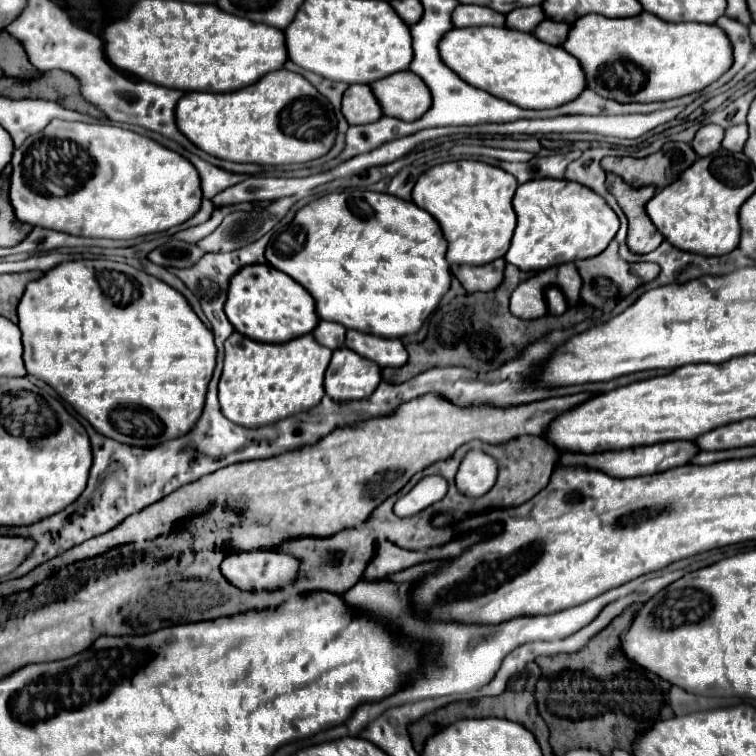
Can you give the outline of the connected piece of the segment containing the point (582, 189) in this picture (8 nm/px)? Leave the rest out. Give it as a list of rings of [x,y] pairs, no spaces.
[[[545,177],[545,179],[533,179],[533,181],[519,185],[513,197],[513,209],[517,213],[517,227],[515,227],[511,247],[505,259],[523,271],[543,271],[551,265],[595,257],[607,249],[607,245],[611,243],[611,239],[615,237],[619,229],[619,217],[615,215],[615,211],[607,205],[607,201],[601,195],[597,195],[585,185],[579,185],[567,179]]]

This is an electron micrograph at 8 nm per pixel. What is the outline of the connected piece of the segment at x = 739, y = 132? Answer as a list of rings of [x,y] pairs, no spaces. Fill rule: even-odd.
[[[733,125],[725,131],[725,139],[723,139],[723,147],[731,149],[731,151],[743,151],[743,145],[747,141],[747,125]]]

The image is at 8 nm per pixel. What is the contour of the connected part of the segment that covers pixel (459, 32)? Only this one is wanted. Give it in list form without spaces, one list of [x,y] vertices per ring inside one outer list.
[[[505,27],[451,29],[439,41],[443,63],[465,83],[483,89],[523,109],[551,109],[577,97],[583,87],[583,69],[565,49],[547,45],[531,33]]]

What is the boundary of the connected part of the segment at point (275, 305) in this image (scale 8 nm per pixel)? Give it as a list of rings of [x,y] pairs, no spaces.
[[[247,265],[229,281],[225,315],[235,331],[263,343],[283,343],[311,333],[319,323],[313,297],[291,277],[271,265]]]

